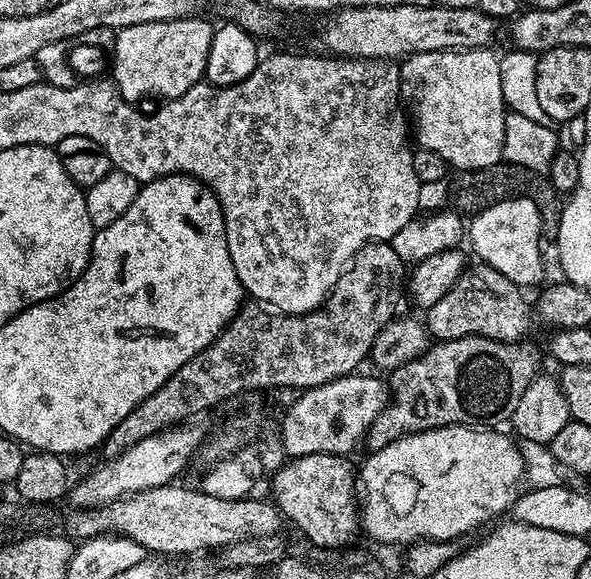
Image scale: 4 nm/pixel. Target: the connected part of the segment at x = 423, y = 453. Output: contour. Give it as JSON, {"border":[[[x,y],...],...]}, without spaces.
{"border":[[[449,425],[419,431],[415,435],[402,435],[397,441],[385,445],[385,449],[370,452],[363,468],[360,466],[357,471],[357,483],[361,488],[362,534],[379,543],[402,545],[420,541],[455,541],[458,535],[490,519],[506,516],[521,494],[519,482],[524,482],[525,468],[519,443],[510,434],[502,435],[501,432],[499,429]]]}

